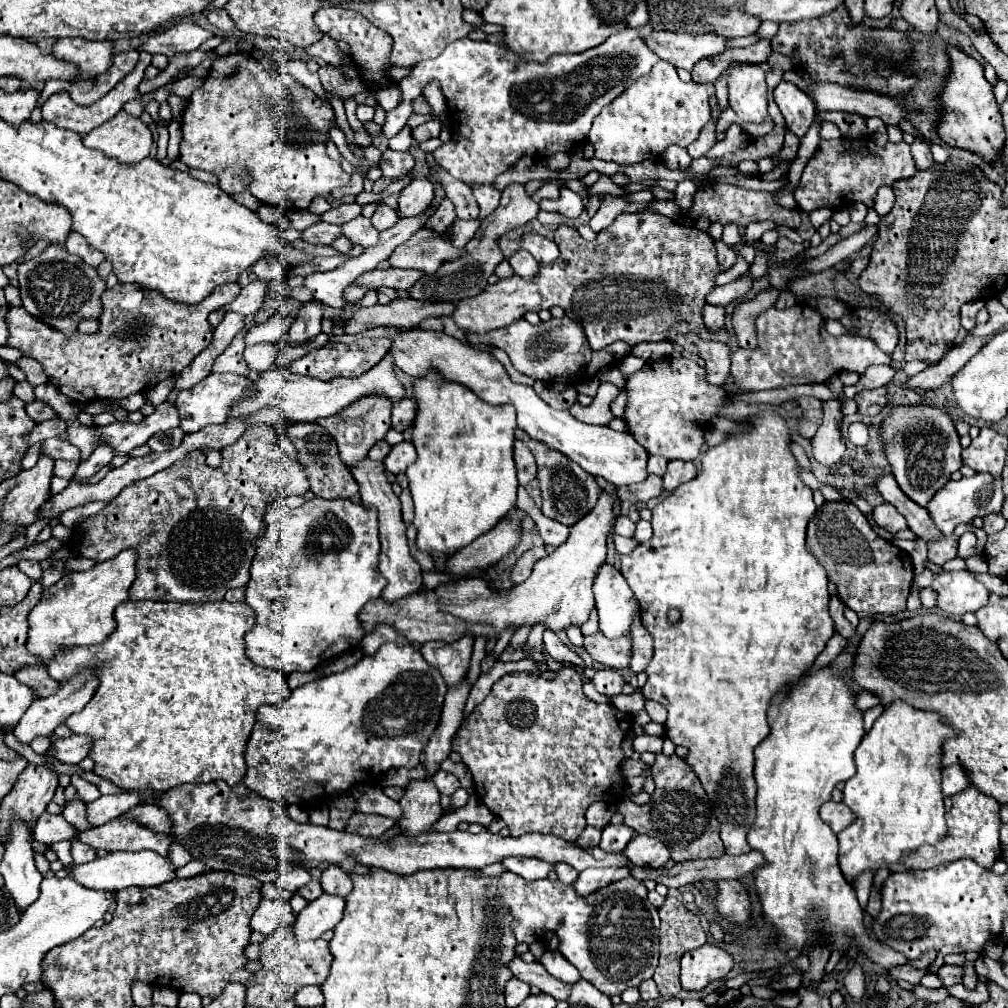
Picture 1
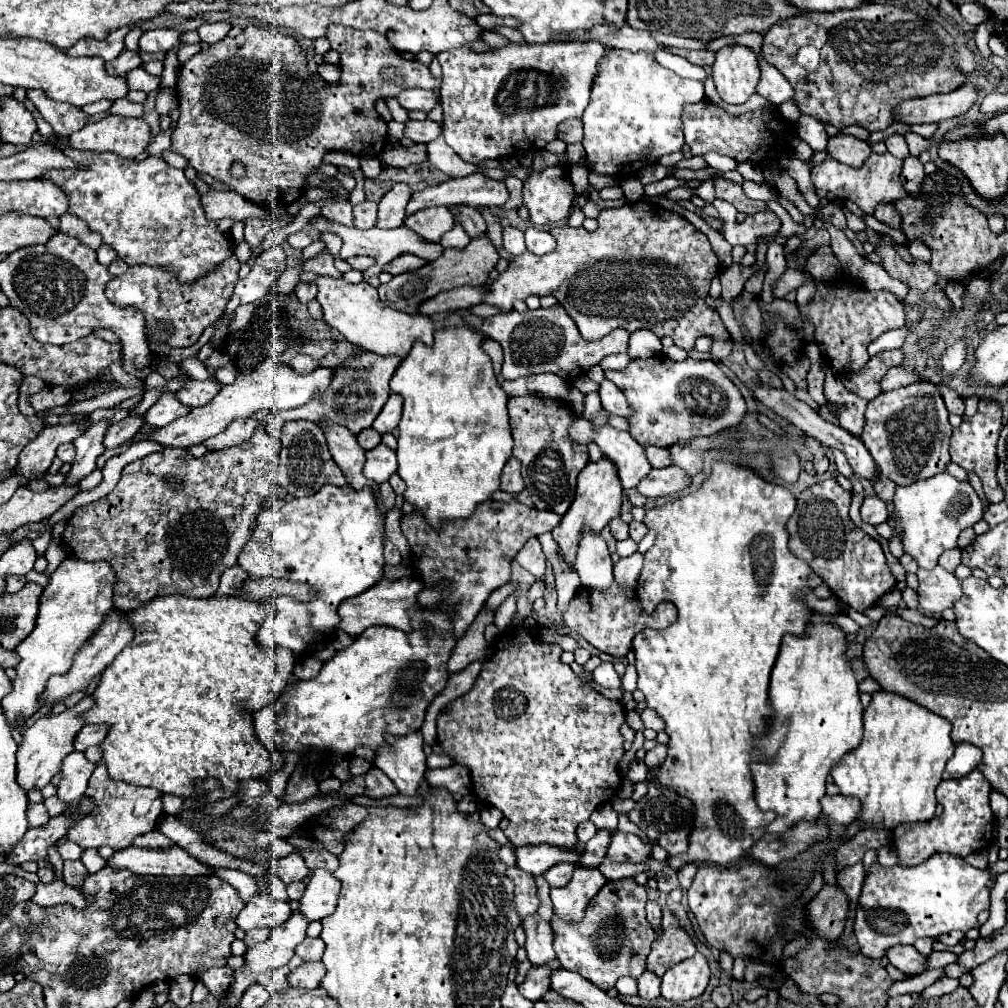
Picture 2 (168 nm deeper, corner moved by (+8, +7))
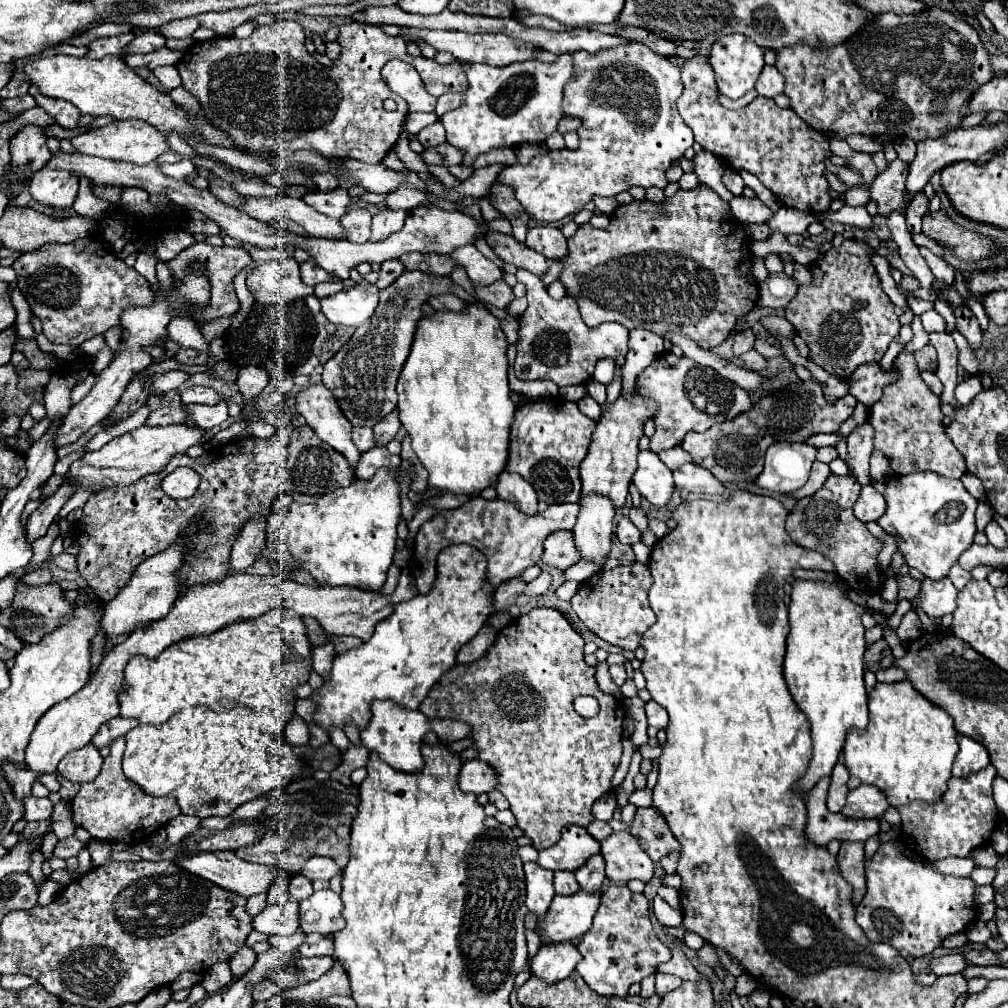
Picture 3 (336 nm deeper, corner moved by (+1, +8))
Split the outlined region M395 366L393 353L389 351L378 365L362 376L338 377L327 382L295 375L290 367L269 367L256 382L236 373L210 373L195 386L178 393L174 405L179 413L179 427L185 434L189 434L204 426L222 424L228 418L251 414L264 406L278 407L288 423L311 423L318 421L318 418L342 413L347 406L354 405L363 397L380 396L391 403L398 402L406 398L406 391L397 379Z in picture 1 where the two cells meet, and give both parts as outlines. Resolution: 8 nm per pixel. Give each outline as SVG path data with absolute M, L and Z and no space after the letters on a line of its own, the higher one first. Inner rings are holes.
M389 351L378 365L362 376L338 377L327 382L299 374L295 375L290 367L269 367L260 374L261 377L256 382L253 382L253 397L244 399L235 405L229 418L251 414L264 406L276 406L283 411L288 423L311 423L318 421L318 418L342 413L347 406L354 405L363 397L380 396L385 397L391 403L398 402L406 398L406 391L405 386L397 379L395 366L393 353Z
M210 373L195 386L178 394L174 405L179 413L179 427L185 434L189 434L201 430L204 426L226 422L235 405L253 397L254 387L253 381L247 376L236 373Z

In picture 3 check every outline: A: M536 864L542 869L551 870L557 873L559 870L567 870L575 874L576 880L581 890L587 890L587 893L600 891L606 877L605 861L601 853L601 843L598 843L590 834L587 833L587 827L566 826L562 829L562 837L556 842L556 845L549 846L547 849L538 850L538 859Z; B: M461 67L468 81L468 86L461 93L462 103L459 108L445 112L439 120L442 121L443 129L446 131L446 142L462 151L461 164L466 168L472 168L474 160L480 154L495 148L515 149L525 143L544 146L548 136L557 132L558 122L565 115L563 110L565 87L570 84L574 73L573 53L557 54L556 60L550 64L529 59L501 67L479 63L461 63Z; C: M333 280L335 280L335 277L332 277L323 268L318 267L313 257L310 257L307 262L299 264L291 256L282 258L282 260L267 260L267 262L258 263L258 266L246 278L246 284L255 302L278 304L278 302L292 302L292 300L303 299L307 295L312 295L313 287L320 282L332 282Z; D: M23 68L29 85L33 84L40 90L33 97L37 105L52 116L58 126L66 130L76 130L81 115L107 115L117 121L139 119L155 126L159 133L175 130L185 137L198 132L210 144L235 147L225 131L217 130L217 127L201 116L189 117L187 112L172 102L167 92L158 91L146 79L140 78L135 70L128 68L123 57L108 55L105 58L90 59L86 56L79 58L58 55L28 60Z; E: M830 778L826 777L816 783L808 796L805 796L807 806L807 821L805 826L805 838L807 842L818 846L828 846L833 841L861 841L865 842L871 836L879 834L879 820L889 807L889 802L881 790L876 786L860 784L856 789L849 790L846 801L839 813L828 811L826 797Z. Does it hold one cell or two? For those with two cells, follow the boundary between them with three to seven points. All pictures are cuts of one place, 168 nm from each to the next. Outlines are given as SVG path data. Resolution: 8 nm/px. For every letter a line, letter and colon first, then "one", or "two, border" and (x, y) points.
A: two, border (600, 853), (593, 854), (573, 873)
B: one
C: two, border (299, 264), (300, 278), (312, 287)
D: two, border (39, 93), (48, 97), (70, 101), (81, 114)
E: two, border (839, 813), (848, 817), (874, 817), (876, 819)

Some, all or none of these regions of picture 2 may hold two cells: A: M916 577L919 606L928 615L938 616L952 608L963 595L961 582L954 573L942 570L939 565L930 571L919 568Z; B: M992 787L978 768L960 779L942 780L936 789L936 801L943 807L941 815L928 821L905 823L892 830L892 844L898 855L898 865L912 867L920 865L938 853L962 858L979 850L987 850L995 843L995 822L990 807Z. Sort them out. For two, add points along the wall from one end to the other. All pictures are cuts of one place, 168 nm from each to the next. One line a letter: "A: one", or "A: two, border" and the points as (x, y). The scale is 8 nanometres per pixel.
A: one
B: one

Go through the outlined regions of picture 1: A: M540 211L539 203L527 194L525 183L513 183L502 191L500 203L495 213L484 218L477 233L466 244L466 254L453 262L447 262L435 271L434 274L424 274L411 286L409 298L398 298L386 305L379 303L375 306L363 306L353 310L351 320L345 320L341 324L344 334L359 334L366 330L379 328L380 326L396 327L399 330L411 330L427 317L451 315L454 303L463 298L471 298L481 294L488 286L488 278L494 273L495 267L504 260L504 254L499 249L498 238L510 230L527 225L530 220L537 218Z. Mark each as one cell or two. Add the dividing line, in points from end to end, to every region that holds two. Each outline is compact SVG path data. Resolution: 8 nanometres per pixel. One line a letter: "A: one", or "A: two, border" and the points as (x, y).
A: two, border (409, 297), (430, 301), (451, 301), (453, 303)

